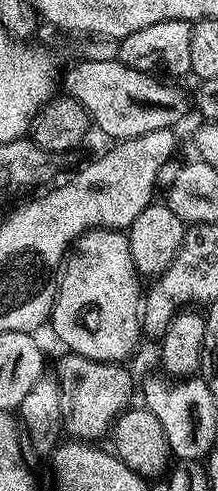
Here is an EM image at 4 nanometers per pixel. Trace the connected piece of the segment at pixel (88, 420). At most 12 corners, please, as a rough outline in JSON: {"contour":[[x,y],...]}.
{"contour":[[65,355],[67,433],[97,443],[130,408],[126,366]]}

